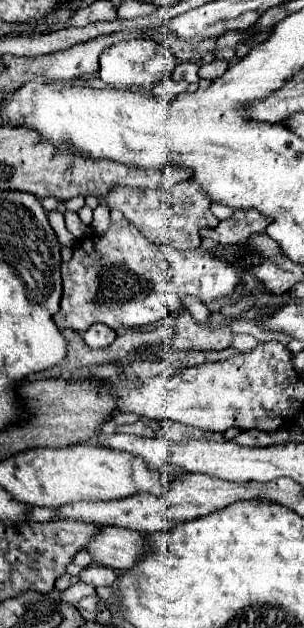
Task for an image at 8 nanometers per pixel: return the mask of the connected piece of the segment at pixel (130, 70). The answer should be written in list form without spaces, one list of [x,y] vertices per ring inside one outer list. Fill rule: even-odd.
[[[129,39],[129,41],[119,41],[111,47],[107,47],[103,53],[101,53],[101,81],[113,89],[127,89],[127,87],[145,87],[145,85],[153,85],[153,83],[159,83],[163,81],[171,71],[173,67],[177,65],[175,63],[175,57],[173,53],[157,43],[157,41],[151,41],[151,39]]]

